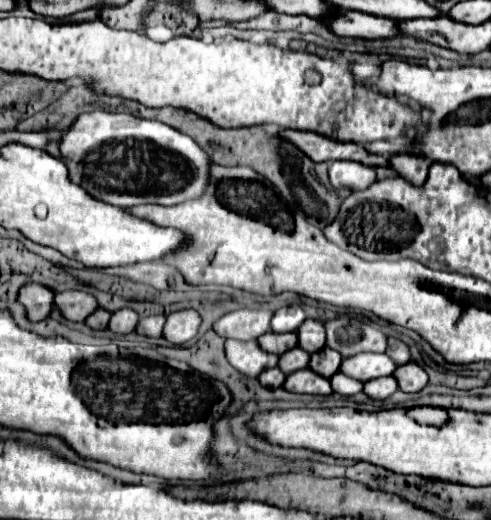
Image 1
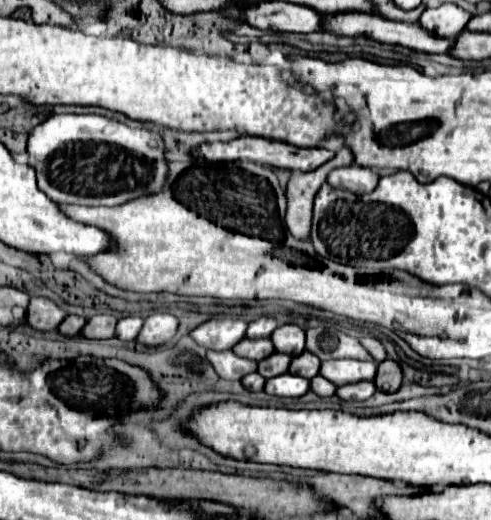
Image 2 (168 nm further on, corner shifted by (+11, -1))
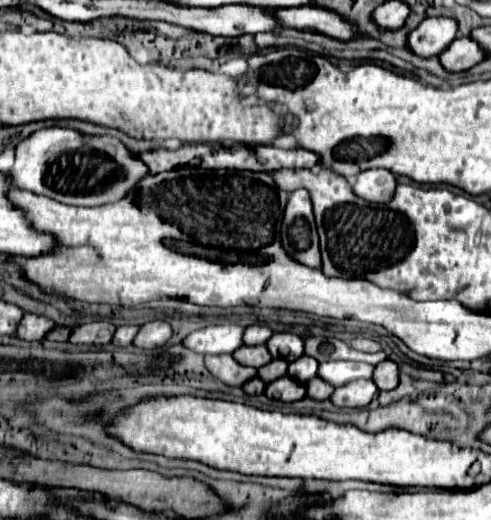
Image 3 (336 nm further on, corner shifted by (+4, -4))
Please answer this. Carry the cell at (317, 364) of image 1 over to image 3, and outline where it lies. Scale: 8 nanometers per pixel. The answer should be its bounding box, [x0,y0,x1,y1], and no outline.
[288,356,318,384]

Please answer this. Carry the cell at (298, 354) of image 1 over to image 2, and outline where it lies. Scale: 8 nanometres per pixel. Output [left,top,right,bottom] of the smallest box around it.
[257,353,291,379]

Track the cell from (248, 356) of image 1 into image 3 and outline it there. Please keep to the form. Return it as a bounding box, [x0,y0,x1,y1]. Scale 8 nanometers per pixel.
[206,354,256,386]

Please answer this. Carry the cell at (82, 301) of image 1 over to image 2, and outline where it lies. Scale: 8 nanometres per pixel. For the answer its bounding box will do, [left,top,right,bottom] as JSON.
[27,297,65,331]

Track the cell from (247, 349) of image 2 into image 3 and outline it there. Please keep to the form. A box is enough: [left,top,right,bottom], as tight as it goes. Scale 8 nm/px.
[232,344,272,368]

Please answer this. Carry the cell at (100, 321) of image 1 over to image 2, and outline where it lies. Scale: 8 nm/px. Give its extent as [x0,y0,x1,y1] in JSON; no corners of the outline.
[57,315,85,337]

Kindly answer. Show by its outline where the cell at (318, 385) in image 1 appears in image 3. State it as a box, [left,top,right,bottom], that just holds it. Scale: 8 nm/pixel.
[266,376,306,402]

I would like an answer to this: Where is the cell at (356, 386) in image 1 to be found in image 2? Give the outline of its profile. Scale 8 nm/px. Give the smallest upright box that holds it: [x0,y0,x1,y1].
[311,375,337,397]

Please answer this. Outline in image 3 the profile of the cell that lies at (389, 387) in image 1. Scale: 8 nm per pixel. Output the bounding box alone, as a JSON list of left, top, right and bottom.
[330,380,378,408]

